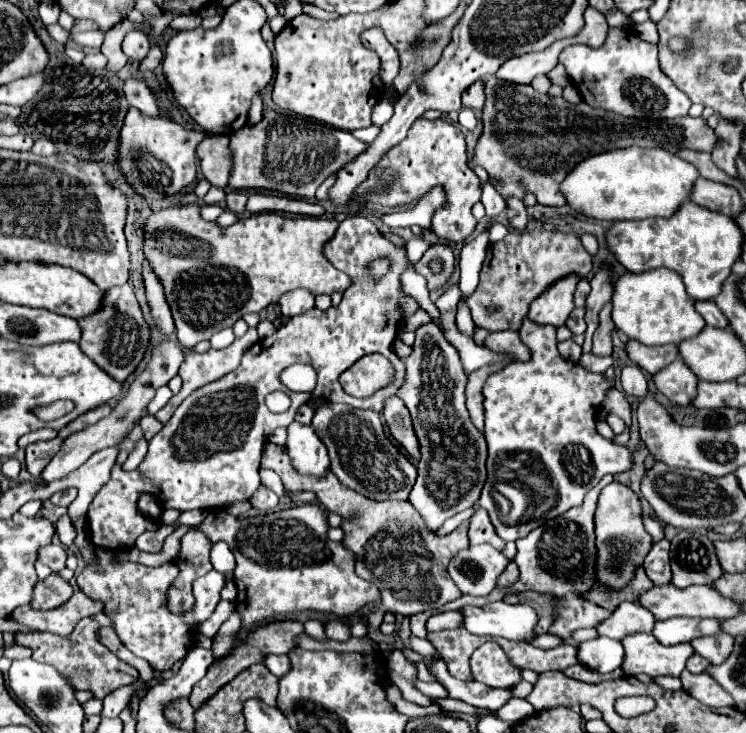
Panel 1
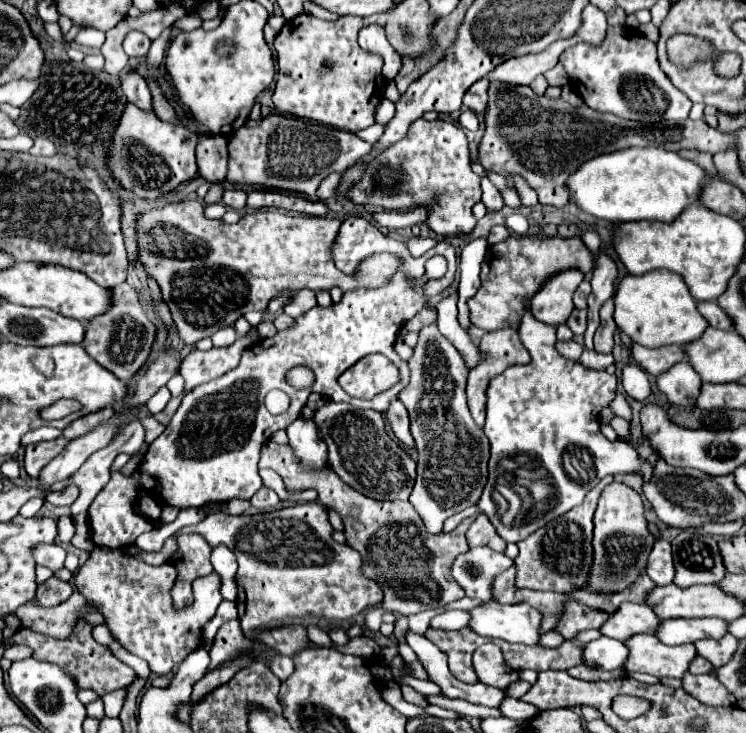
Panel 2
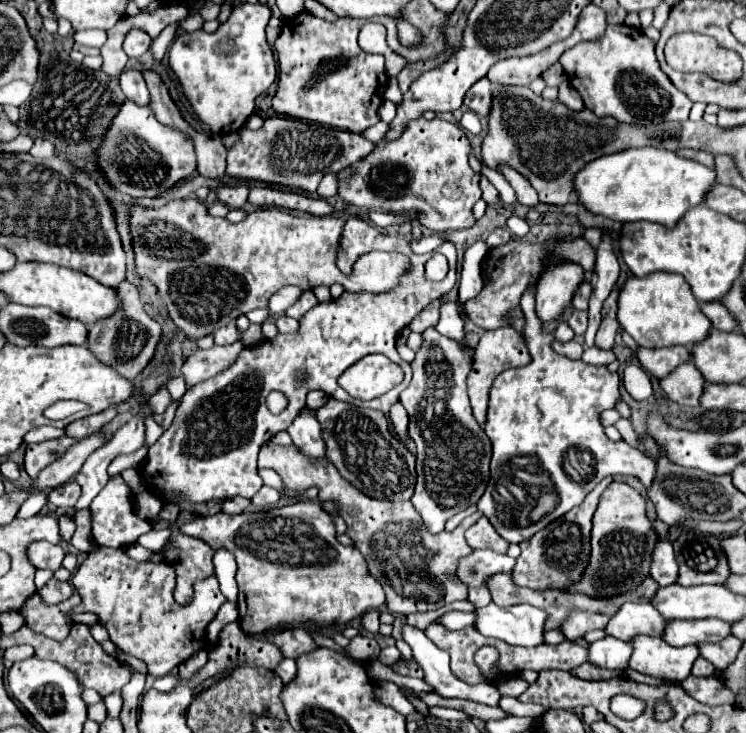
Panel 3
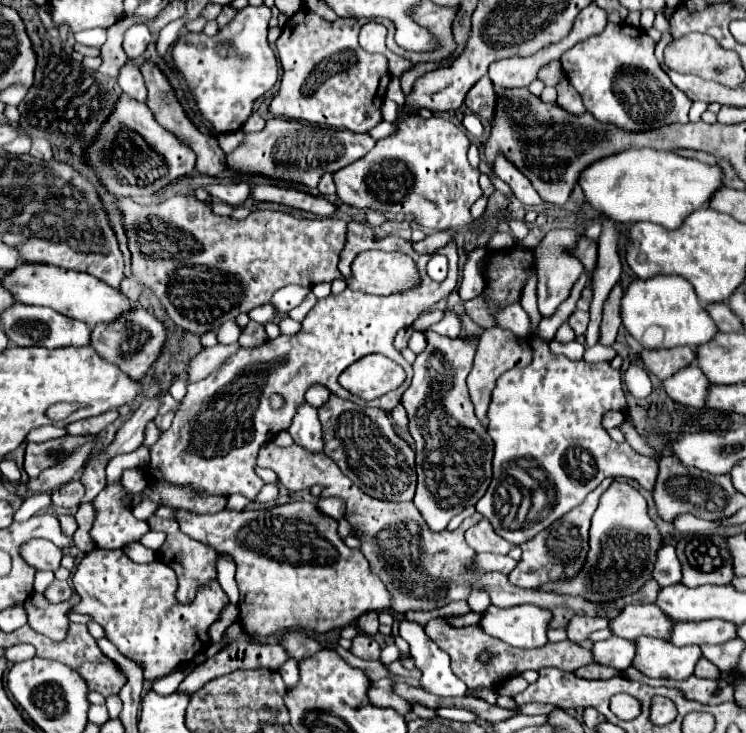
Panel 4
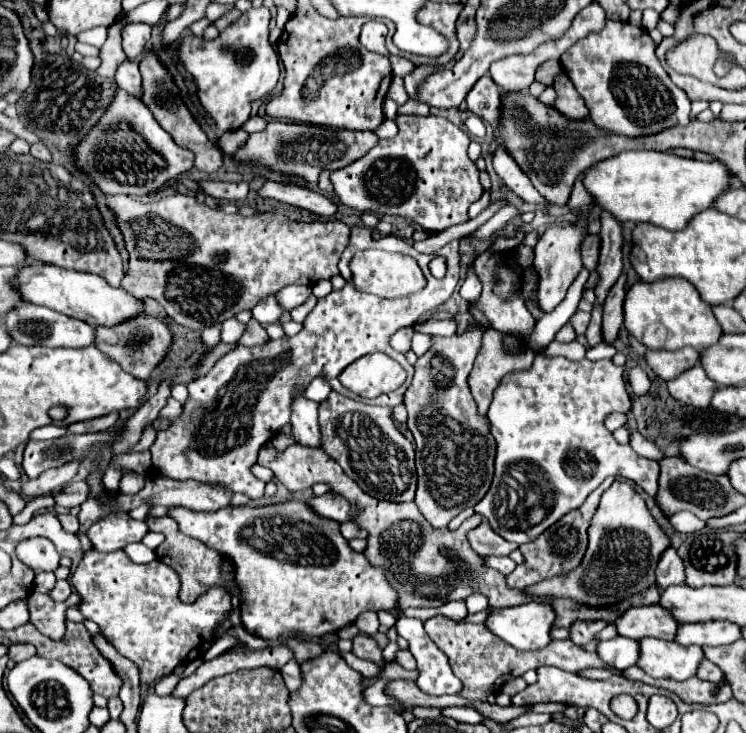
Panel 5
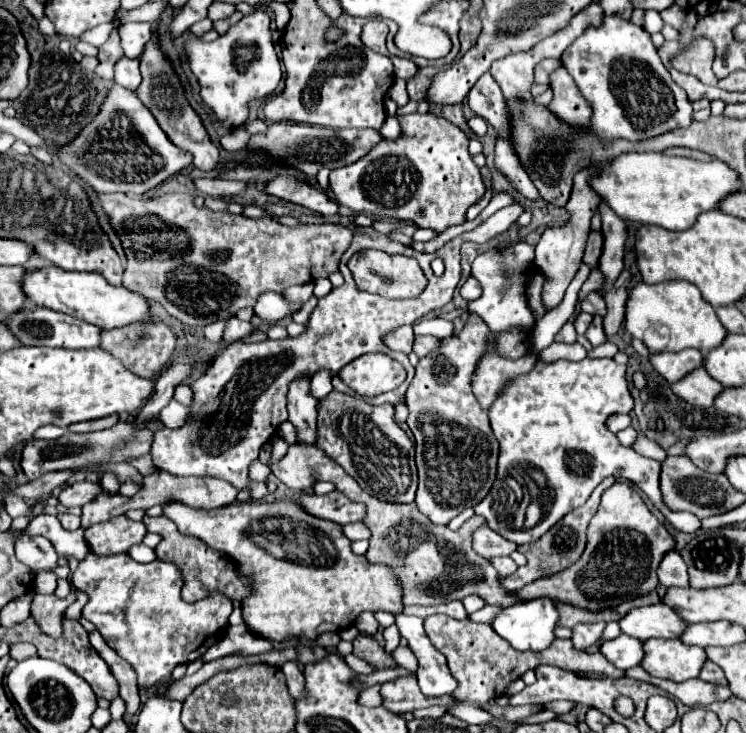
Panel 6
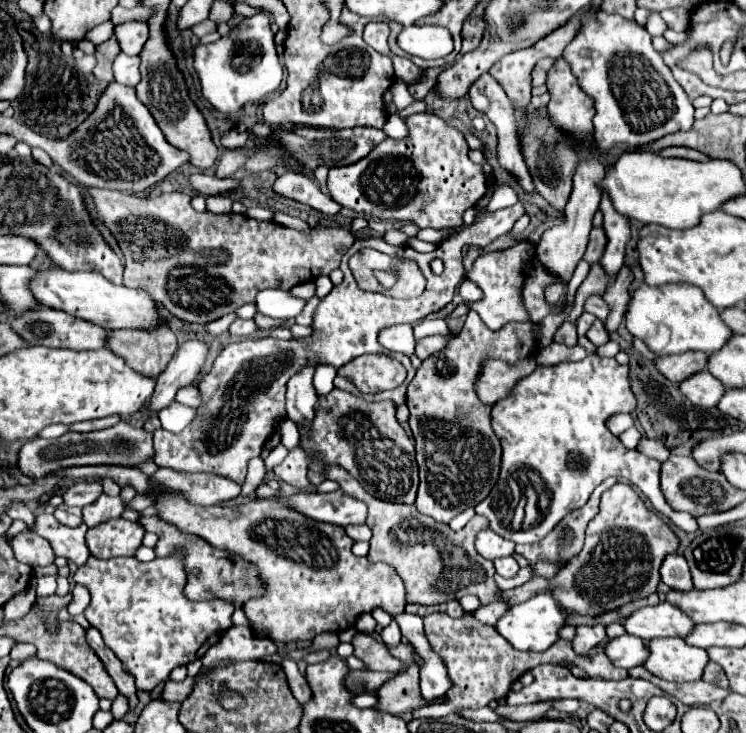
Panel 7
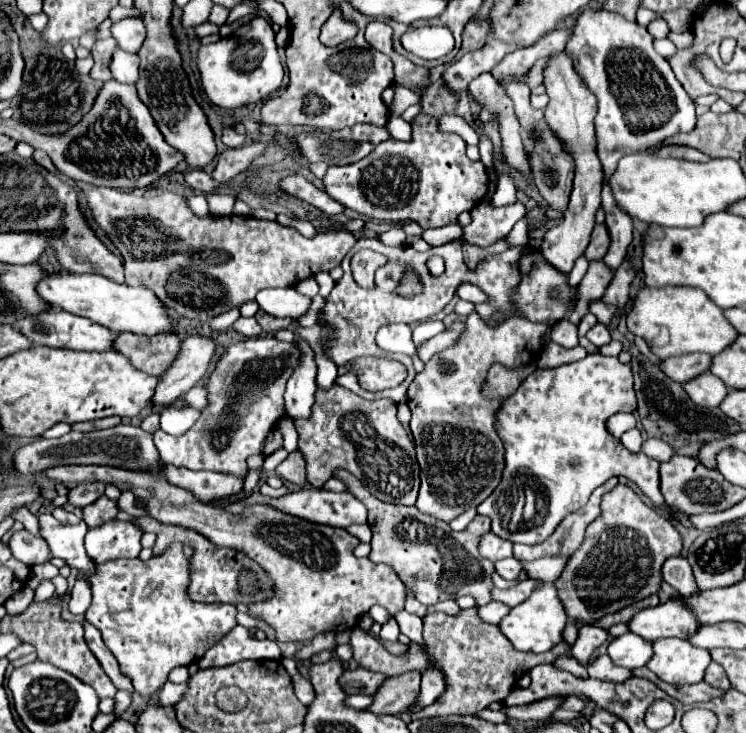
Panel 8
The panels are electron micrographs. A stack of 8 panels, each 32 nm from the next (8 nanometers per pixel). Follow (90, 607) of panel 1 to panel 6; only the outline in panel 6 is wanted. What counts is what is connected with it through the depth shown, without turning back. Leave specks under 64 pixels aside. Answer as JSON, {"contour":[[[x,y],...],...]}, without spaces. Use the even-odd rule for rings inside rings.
{"contour":[[[74,592],[68,594],[66,598],[58,598],[58,596],[42,596],[36,594],[32,600],[32,614],[38,620],[38,624],[42,624],[44,632],[50,632],[52,636],[58,636],[58,632],[62,632],[62,612],[76,600]]]}

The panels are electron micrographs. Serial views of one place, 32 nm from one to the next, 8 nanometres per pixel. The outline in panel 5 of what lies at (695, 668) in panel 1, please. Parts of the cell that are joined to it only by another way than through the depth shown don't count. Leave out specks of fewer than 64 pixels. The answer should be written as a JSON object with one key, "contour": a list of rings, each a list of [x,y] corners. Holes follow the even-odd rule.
{"contour":[[[704,660],[704,662],[700,664],[698,676],[700,676],[702,680],[710,680],[710,682],[714,682],[714,684],[720,684],[720,682],[724,680],[724,678],[722,678],[722,670],[720,670],[716,664],[712,664],[710,660]]]}

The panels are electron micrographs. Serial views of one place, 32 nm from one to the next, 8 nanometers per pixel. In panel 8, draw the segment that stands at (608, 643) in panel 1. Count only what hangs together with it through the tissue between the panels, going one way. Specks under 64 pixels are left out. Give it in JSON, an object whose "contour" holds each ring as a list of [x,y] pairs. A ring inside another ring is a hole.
{"contour":[[[632,632],[614,638],[612,644],[608,646],[608,656],[614,660],[614,664],[626,666],[630,670],[646,666],[648,660],[652,658],[652,654],[654,654],[652,642],[644,640],[638,634],[632,634]]]}

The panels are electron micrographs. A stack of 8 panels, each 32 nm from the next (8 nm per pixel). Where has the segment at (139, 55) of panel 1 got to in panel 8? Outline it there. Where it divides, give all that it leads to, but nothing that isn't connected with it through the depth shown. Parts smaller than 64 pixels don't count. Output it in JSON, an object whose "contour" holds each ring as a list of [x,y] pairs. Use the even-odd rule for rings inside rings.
{"contour":[[[134,16],[112,22],[110,32],[122,50],[134,52],[134,54],[138,52],[138,48],[142,46],[142,40],[146,38],[146,28],[144,28],[142,20],[134,18]]]}

